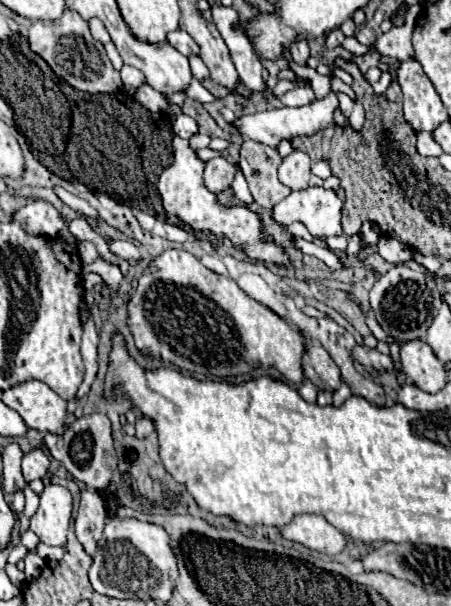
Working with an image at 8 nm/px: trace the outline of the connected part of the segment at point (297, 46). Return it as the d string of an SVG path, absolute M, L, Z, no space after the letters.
M304 39L292 41L290 53L292 53L292 59L294 59L296 63L306 63L306 59L308 59L308 43L306 43Z

